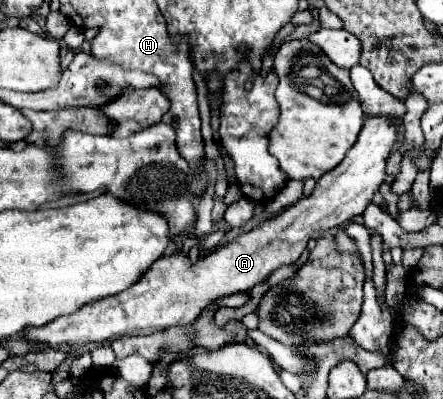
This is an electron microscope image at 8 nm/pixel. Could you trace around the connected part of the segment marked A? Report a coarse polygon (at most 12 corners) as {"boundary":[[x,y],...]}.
{"boundary":[[370,114],[310,196],[192,262],[22,340],[78,348],[192,324],[294,264],[384,184],[398,118]]}

